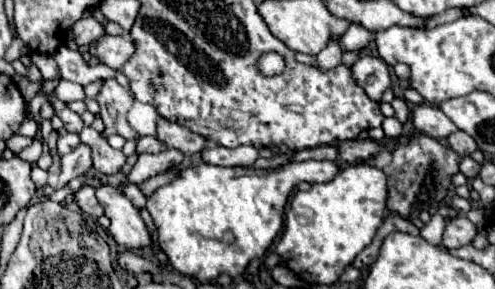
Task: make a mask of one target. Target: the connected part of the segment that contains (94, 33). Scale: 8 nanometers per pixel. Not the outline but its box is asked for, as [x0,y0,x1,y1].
[73,16,105,46]

